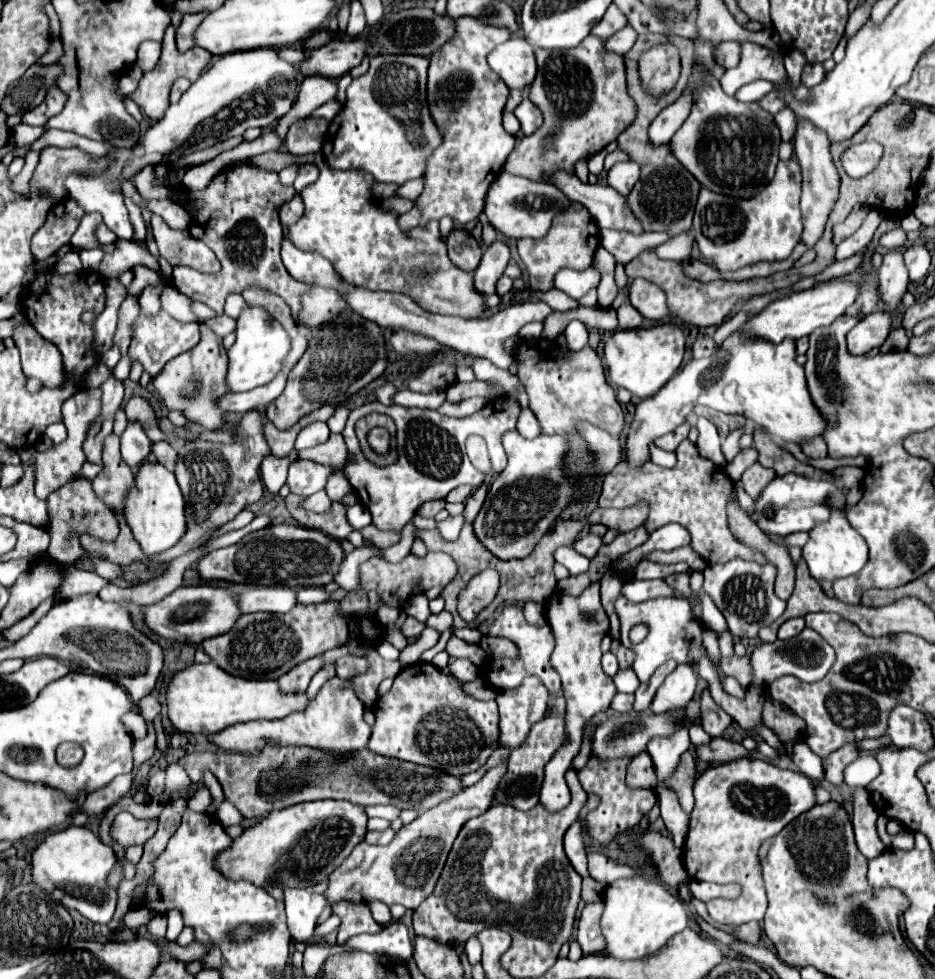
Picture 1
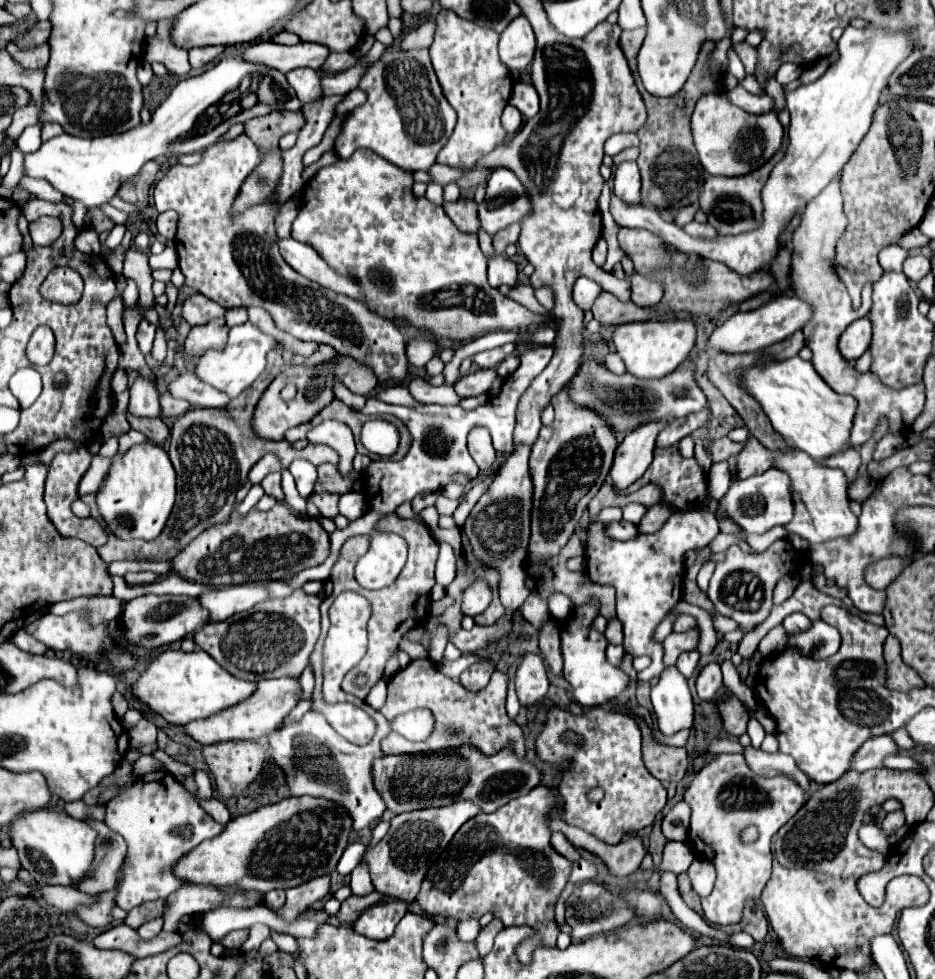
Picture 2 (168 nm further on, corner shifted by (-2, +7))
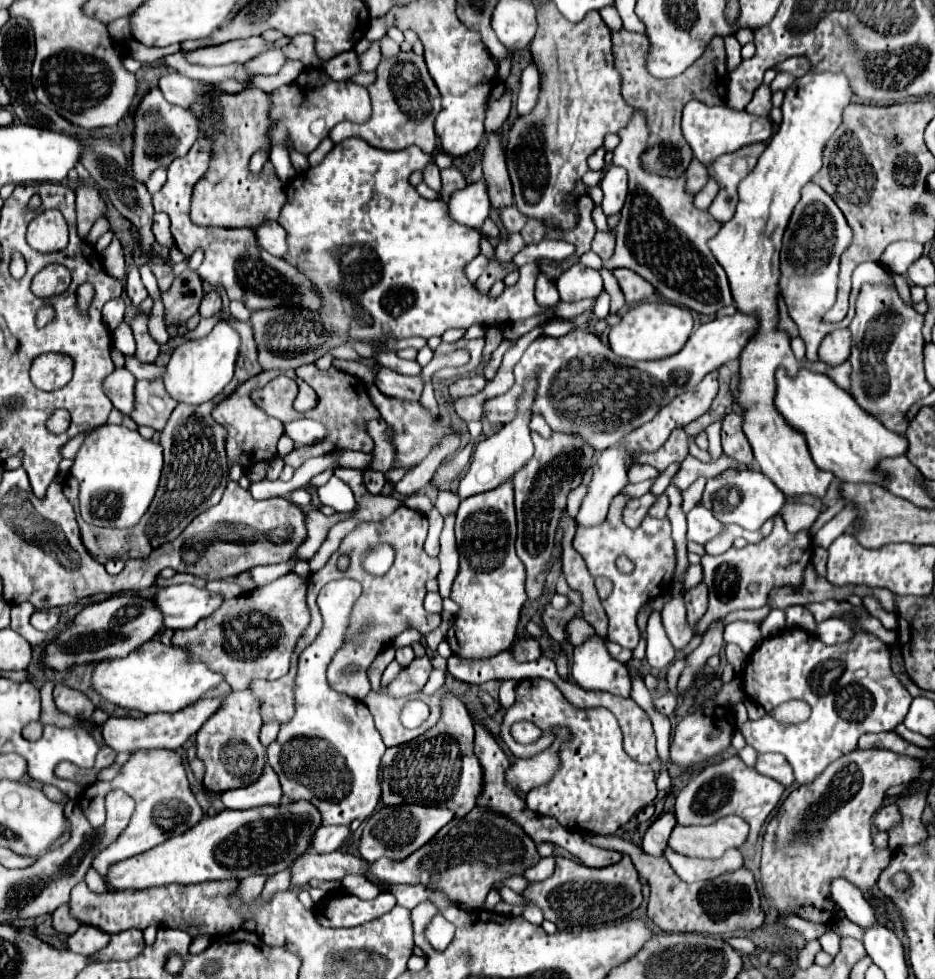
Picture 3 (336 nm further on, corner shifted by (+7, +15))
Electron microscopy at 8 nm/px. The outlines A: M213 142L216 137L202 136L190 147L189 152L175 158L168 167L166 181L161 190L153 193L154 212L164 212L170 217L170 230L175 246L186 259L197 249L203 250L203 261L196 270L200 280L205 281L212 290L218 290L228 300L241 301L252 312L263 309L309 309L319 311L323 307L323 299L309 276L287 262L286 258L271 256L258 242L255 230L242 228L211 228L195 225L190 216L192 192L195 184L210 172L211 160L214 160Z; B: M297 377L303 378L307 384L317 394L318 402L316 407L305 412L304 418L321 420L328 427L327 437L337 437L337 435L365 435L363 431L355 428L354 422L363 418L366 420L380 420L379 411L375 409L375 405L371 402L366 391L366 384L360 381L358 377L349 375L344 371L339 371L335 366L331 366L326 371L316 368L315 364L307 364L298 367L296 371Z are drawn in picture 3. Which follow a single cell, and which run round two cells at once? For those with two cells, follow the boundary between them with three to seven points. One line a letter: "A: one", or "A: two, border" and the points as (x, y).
A: one
B: one

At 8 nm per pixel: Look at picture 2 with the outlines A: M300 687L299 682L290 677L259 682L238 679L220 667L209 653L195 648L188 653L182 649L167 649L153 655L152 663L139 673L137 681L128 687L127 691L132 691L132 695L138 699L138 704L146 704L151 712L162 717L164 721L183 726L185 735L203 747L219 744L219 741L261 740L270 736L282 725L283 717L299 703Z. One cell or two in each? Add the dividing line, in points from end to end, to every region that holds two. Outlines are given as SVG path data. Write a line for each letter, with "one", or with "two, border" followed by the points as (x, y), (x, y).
A: two, border (255, 682), (254, 691), (244, 700), (203, 719), (190, 720), (183, 726)

